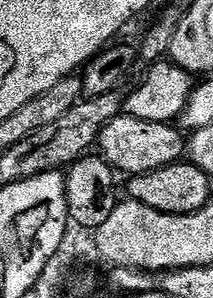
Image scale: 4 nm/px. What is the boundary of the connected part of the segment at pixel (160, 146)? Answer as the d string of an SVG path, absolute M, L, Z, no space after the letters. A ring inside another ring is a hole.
M126 114L113 118L105 130L101 130L97 141L97 152L106 160L116 173L130 178L140 176L153 170L161 170L161 166L178 164L185 156L185 136L174 123L145 122L141 118L133 118Z

